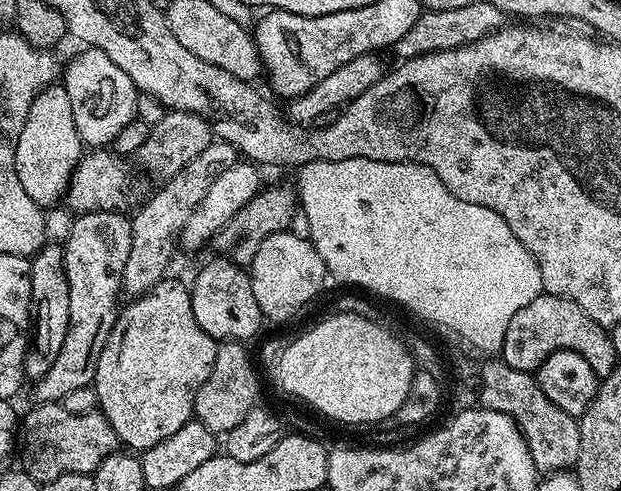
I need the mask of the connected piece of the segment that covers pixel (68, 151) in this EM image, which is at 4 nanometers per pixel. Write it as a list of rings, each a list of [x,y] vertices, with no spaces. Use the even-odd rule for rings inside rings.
[[[61,83],[46,85],[36,94],[32,106],[28,106],[28,118],[24,118],[24,130],[20,130],[20,138],[16,142],[16,174],[20,178],[20,186],[36,202],[39,208],[50,210],[54,203],[61,201],[66,195],[66,187],[70,185],[70,175],[76,170],[84,155],[84,145],[76,130],[76,118],[72,118],[72,102],[68,98],[68,90]]]

